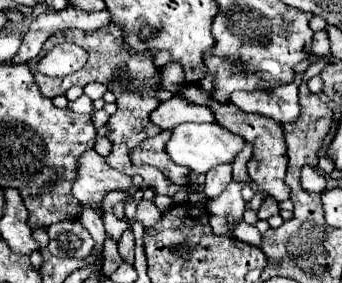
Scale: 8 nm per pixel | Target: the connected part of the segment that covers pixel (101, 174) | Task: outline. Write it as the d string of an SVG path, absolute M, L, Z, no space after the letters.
M94 150L82 154L80 168L78 168L78 178L74 182L72 194L86 206L94 208L98 214L102 214L100 204L108 192L128 192L134 182L132 176L126 176L122 172L116 172L106 164L106 160L96 154Z

